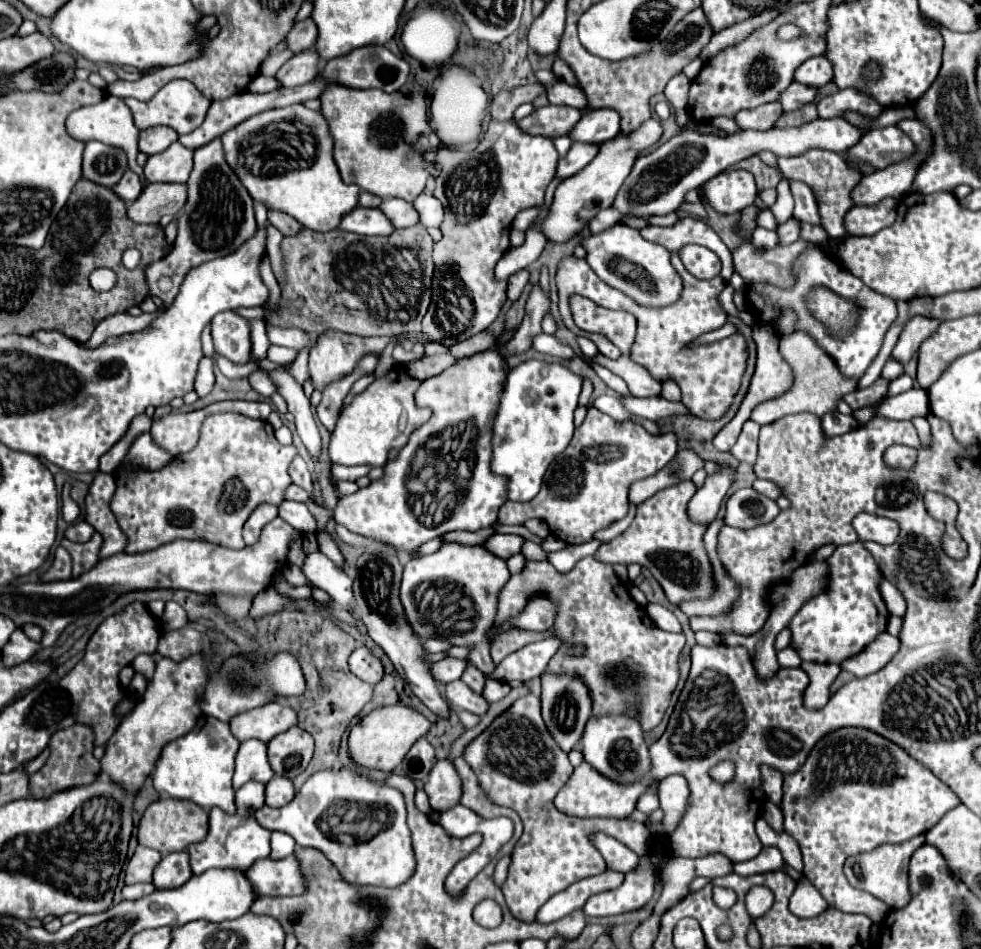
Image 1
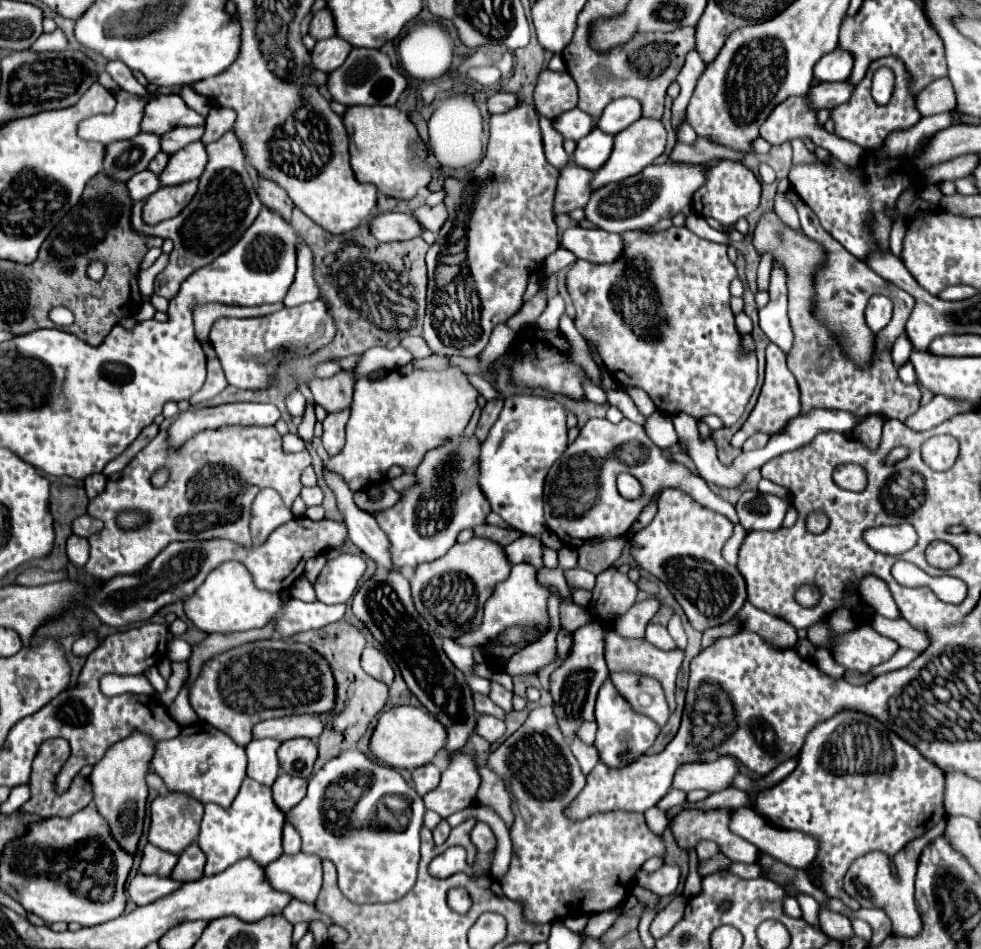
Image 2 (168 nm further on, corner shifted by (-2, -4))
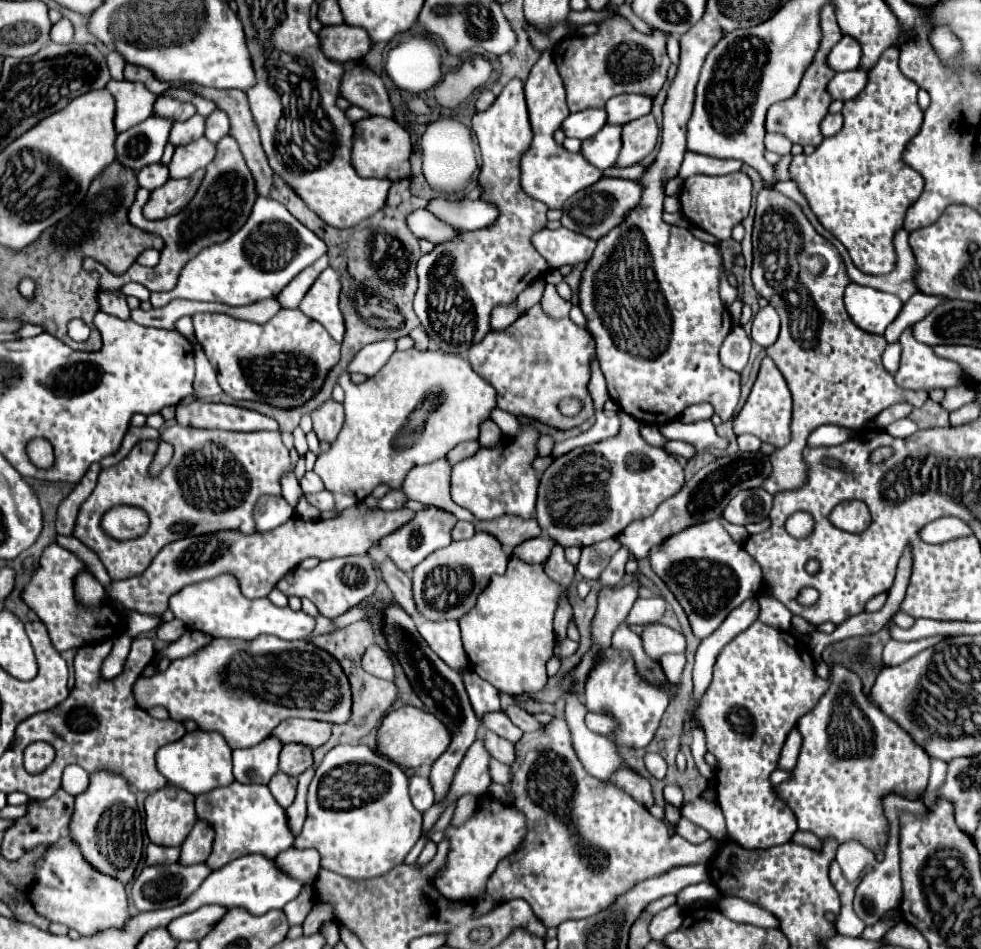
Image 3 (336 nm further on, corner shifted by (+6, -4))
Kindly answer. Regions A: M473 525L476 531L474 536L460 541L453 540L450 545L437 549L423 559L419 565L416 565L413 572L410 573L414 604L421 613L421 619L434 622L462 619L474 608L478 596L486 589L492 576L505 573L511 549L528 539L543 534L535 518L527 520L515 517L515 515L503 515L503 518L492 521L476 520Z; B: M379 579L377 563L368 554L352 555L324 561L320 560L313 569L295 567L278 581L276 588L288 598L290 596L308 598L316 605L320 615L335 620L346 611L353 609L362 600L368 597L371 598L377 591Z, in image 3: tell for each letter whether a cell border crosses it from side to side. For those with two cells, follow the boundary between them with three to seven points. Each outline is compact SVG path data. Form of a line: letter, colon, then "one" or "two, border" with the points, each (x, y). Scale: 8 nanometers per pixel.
A: two, border (476, 532), (482, 531), (491, 534), (509, 553)
B: one

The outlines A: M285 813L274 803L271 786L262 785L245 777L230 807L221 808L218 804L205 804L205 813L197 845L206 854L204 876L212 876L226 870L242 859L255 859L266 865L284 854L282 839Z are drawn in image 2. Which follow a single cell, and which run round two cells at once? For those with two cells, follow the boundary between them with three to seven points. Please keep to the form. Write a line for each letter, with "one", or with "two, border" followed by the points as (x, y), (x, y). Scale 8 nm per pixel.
A: one

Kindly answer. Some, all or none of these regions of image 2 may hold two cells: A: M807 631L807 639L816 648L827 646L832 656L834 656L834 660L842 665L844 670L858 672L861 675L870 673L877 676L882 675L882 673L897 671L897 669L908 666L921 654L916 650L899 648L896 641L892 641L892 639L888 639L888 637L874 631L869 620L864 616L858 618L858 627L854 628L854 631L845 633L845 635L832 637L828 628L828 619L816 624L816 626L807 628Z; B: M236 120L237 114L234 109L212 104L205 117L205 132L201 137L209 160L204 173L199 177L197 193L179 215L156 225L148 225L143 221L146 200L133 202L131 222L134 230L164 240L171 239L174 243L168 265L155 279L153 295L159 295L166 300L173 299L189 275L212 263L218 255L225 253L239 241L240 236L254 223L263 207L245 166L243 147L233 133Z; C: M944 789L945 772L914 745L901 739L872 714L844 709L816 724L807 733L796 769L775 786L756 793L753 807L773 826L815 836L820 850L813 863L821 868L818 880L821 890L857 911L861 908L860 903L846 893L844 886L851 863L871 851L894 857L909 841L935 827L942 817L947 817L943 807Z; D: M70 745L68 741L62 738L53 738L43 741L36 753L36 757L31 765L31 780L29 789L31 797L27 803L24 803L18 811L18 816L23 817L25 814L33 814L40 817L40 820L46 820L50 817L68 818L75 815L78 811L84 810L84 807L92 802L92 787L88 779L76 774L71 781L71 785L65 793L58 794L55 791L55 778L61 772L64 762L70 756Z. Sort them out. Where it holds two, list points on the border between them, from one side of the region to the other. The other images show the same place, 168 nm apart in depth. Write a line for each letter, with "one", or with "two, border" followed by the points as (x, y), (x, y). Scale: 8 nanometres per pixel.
A: two, border (899, 648), (890, 658), (874, 666), (869, 672)
B: two, border (232, 130), (227, 130), (205, 146)
C: one
D: one

